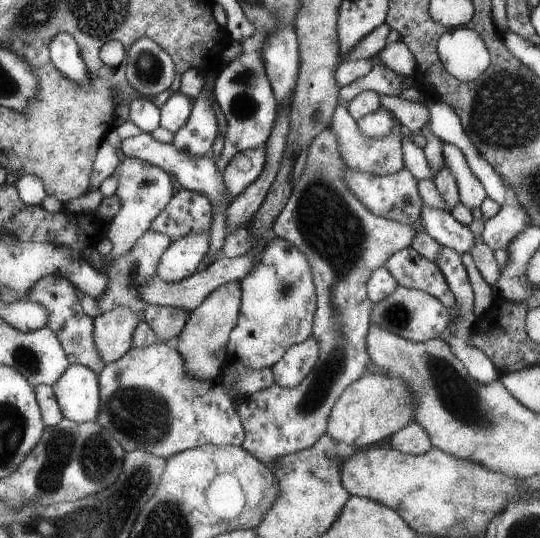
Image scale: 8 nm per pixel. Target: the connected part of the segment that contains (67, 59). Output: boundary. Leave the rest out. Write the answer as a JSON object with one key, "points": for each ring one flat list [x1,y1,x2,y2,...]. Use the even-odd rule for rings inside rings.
{"points":[[56,34,50,44,49,57,52,64,68,80,76,82,78,86,86,86,86,68,80,58,76,42,72,42,70,34]]}

